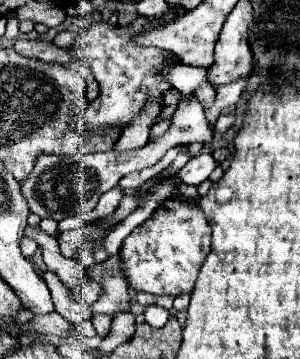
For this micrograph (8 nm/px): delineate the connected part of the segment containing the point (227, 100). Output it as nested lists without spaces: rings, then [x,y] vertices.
[[[237,80],[237,84],[227,84],[225,88],[221,88],[221,92],[217,92],[215,102],[211,104],[211,108],[205,110],[205,114],[207,114],[207,124],[209,124],[209,126],[211,126],[211,122],[215,122],[215,120],[219,118],[219,114],[221,114],[221,110],[223,110],[225,106],[237,104],[237,100],[241,98],[243,88],[245,88],[245,80]]]

